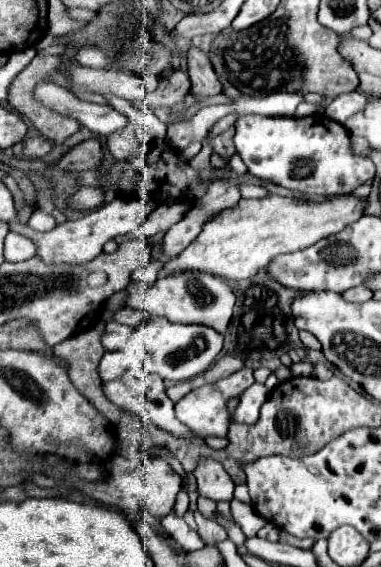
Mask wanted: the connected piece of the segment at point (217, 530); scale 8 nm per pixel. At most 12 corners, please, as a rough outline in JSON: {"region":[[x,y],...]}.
{"region":[[198,510],[198,534],[206,546],[228,538],[226,530],[216,522],[206,520]]}

